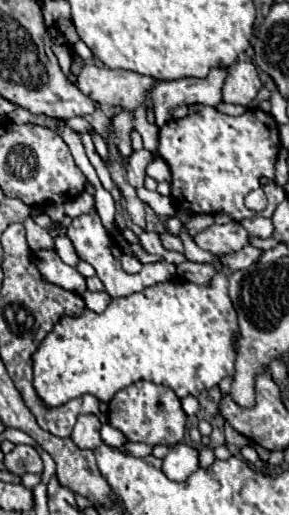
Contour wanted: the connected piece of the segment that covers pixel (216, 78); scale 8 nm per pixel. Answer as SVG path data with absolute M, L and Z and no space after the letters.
M214 67L204 79L184 77L158 83L146 99L146 107L154 107L156 125L162 127L164 123L168 123L172 119L170 111L178 105L202 103L216 107L218 103L222 103L222 85L228 71L230 69L226 67Z

